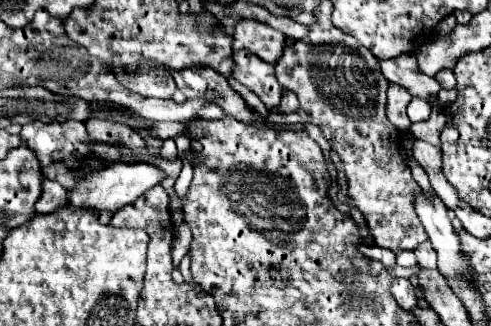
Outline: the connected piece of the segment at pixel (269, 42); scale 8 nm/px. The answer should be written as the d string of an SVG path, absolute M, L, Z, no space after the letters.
M240 19L234 31L234 49L246 49L258 55L262 61L272 63L282 57L286 35L254 19Z

